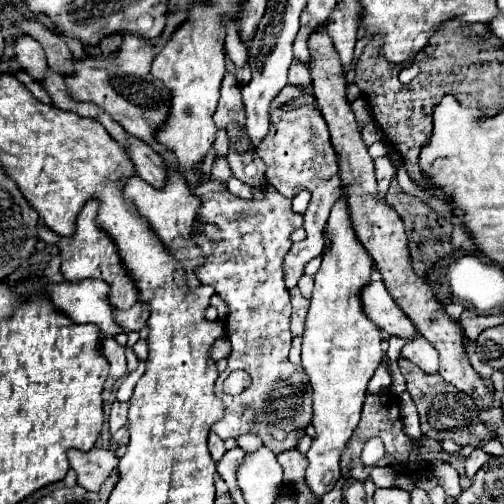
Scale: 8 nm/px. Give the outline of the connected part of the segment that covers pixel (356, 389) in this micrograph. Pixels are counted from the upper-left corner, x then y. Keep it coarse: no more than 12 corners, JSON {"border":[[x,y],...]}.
{"border":[[346,194],[326,224],[302,366],[316,438],[306,484],[318,498],[342,476],[380,328],[360,292],[374,262]]}

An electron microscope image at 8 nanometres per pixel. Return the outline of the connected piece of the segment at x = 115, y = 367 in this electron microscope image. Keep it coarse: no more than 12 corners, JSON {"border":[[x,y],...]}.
{"border":[[100,336],[110,364],[106,390],[126,376],[126,352],[112,336]]}

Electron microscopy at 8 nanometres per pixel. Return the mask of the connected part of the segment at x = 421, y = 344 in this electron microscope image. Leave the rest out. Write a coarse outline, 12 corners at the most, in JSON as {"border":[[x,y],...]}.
{"border":[[424,336],[408,340],[402,358],[438,374],[438,352]]}

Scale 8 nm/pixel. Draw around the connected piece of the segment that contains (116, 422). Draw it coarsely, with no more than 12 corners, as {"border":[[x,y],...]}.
{"border":[[116,400],[108,418],[110,434],[126,426],[128,402]]}

